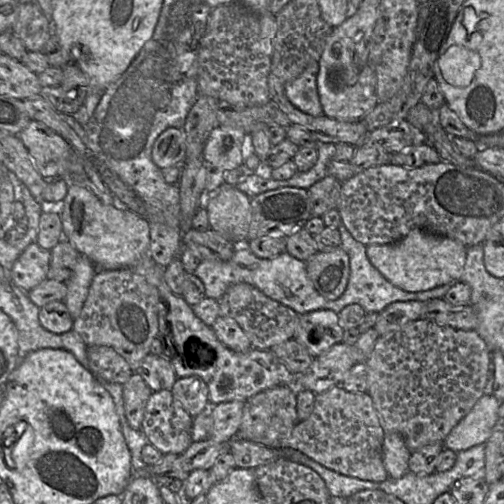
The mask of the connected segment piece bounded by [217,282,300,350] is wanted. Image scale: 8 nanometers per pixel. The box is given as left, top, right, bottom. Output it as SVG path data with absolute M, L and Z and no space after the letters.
M242 282L231 285L217 302L219 315L236 321L250 340L253 349L271 350L275 345L295 337L300 315L291 308L267 297L251 284Z

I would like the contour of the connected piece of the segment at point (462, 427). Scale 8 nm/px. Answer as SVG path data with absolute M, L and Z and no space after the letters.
M484 394L448 434L445 448L458 453L486 443L497 422L500 405L493 394Z

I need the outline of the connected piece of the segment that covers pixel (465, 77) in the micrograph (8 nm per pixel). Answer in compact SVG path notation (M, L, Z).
M452 45L438 57L437 64L449 84L466 88L475 79L480 65L480 55L463 45Z

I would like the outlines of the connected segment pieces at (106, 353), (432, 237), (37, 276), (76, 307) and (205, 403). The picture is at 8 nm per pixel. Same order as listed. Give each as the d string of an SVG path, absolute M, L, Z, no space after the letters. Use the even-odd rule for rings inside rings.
M88 346L89 371L97 378L124 385L134 371L128 362L109 346Z
M413 228L397 242L367 245L366 254L370 263L393 285L408 292L420 292L459 281L467 247L458 240Z
M37 242L30 244L13 265L14 283L25 292L30 292L47 279L50 261L49 250L43 249Z
M80 254L71 278L66 281L68 292L63 301L74 320L81 313L97 271L95 264L87 256Z
M198 376L178 378L171 393L193 418L211 406L208 386Z

